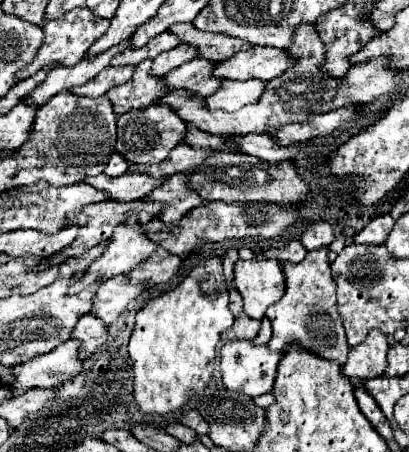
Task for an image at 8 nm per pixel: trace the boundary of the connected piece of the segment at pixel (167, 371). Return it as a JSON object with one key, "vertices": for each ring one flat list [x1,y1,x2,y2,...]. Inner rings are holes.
{"vertices":[[213,256,195,266,189,276,177,284,173,290,161,294,159,298,149,300,135,318,135,328,129,340,129,356,135,372,135,400,143,414,177,414,191,400,191,396,203,392,213,374,215,344,221,338,221,332,233,324,233,314,229,310,229,292,223,276,221,258]]}

